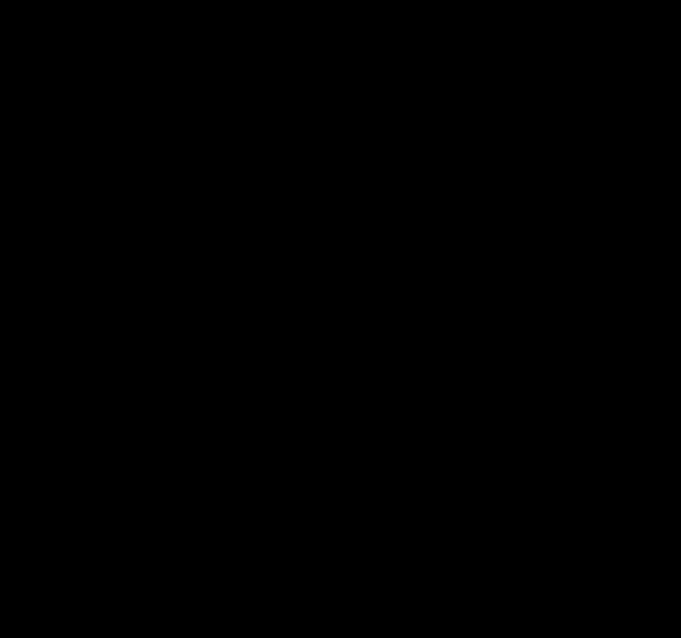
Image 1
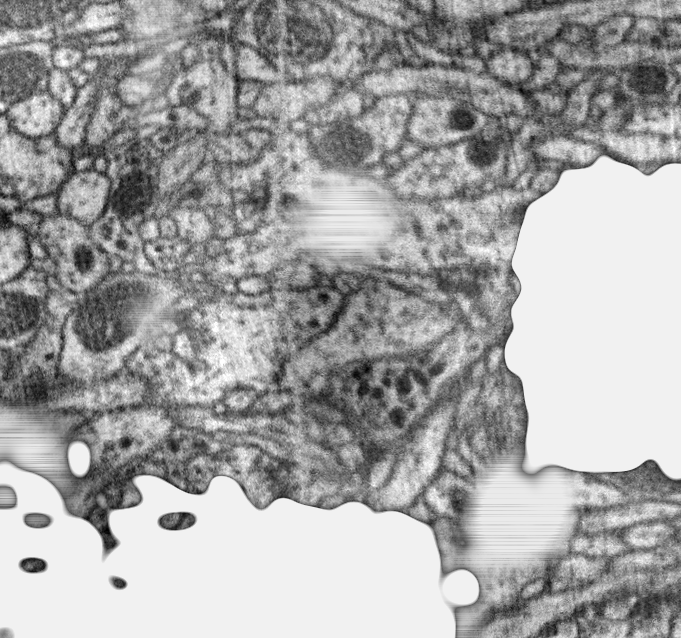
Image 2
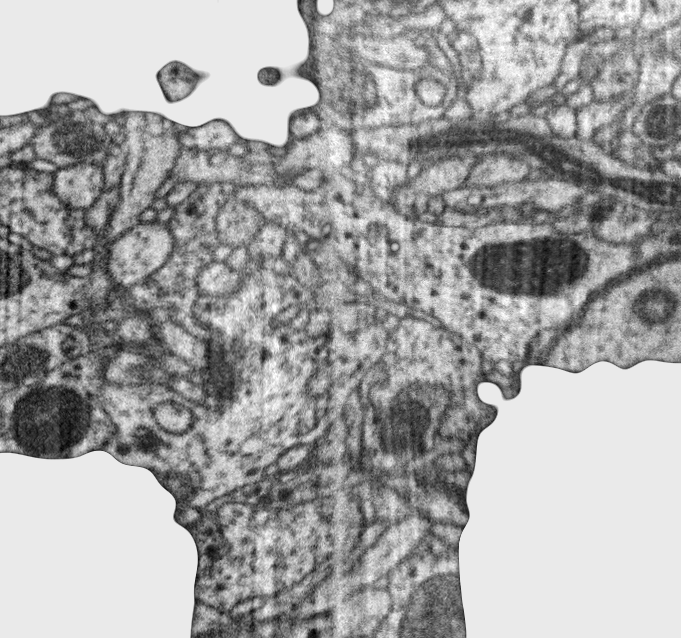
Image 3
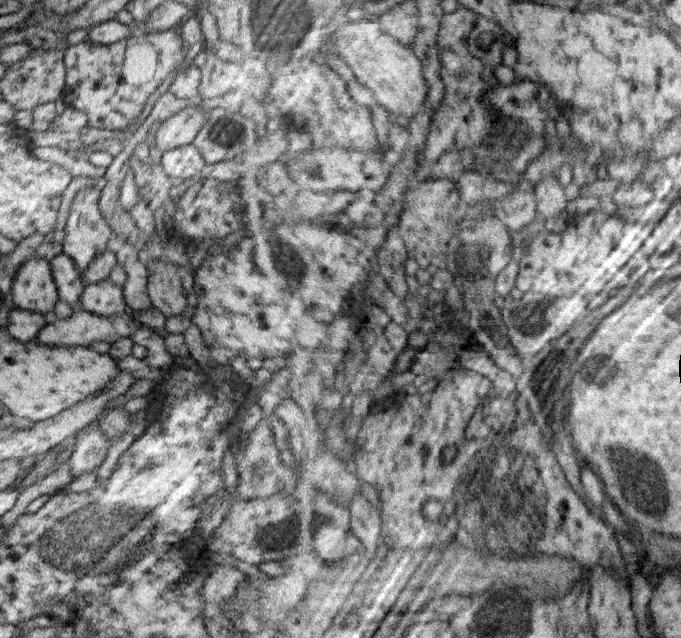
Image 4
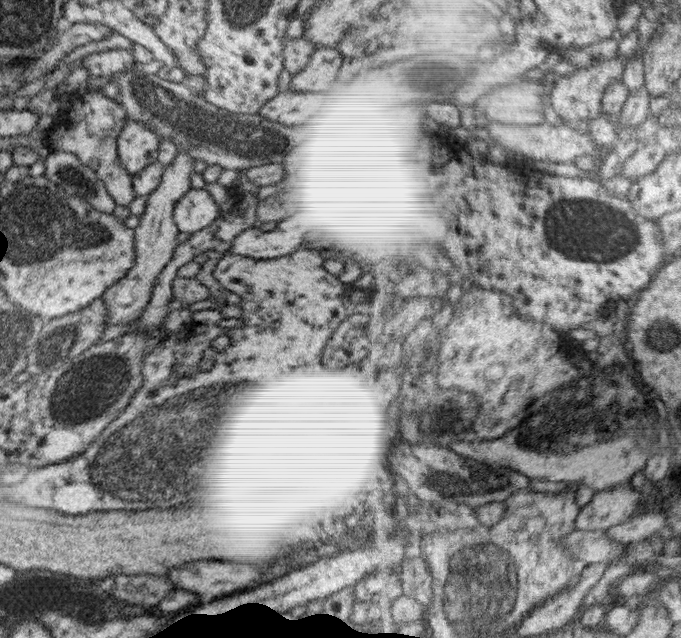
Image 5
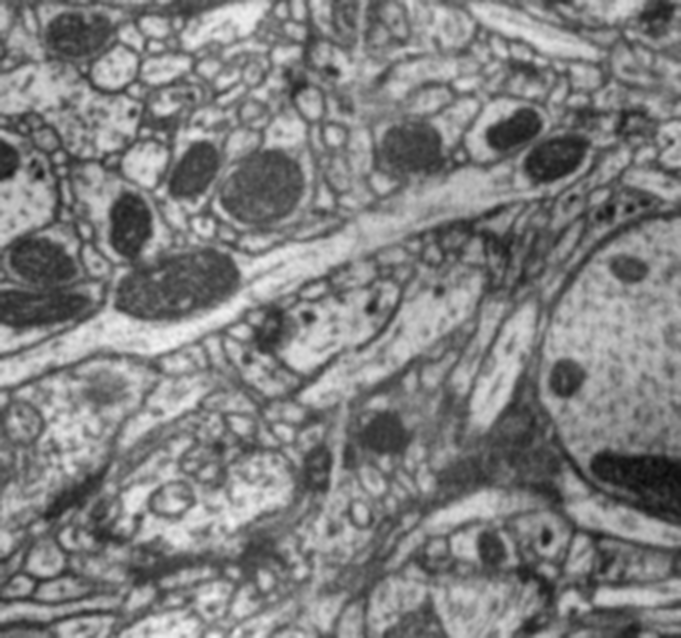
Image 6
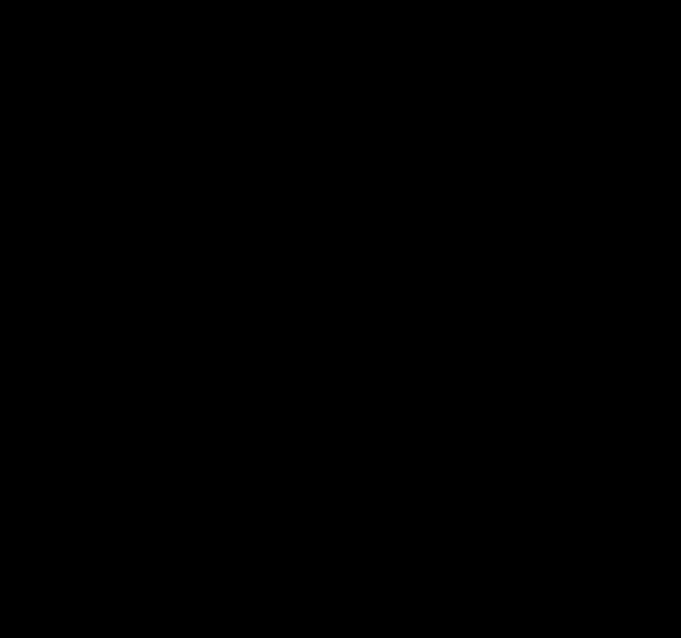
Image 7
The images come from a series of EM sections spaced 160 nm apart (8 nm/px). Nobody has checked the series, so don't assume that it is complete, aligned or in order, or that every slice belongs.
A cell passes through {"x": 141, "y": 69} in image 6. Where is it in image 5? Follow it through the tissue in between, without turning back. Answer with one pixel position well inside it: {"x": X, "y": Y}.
{"x": 288, "y": 108}

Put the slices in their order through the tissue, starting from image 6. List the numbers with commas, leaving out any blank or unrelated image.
6, 2, 3, 5, 4

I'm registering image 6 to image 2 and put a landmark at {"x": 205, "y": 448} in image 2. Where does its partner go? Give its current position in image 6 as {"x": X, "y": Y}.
{"x": 247, "y": 436}

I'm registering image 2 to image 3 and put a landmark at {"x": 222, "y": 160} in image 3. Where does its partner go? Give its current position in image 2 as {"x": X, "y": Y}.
{"x": 172, "y": 119}

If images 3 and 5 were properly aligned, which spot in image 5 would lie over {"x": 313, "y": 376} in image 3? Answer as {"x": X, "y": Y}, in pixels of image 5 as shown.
{"x": 351, "y": 329}

